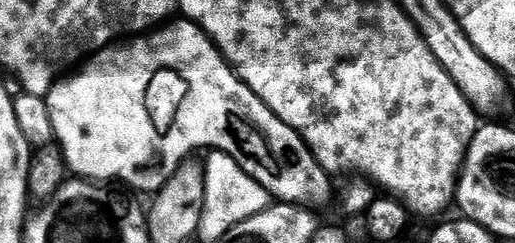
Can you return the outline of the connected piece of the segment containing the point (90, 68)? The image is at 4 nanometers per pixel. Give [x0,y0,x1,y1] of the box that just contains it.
[45,18,332,210]

